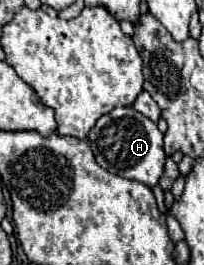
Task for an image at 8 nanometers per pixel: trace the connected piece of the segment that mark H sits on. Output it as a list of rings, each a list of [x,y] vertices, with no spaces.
[[[115,107],[113,111],[99,117],[95,127],[89,131],[91,151],[101,167],[107,171],[121,175],[125,179],[135,179],[153,187],[159,183],[165,165],[165,151],[163,151],[163,133],[157,125],[143,117],[133,107]]]

